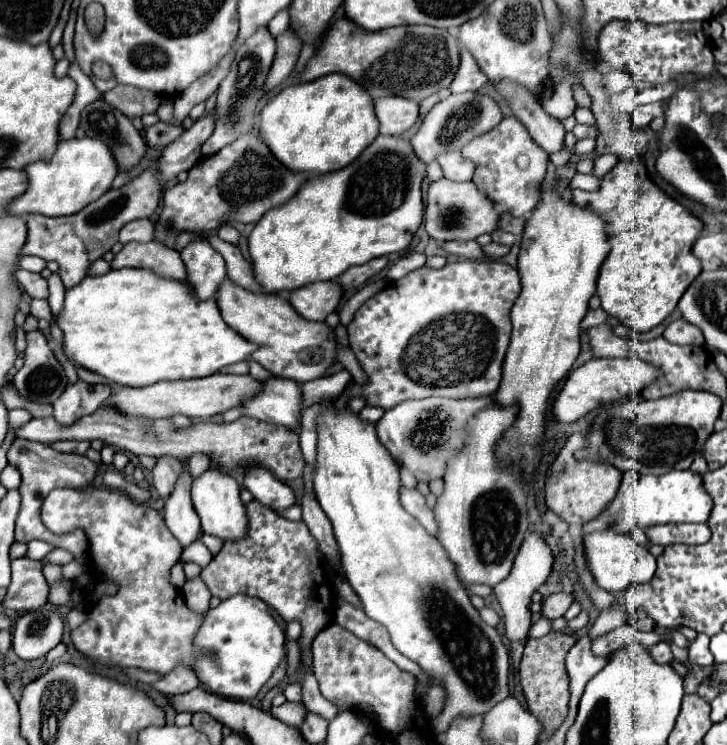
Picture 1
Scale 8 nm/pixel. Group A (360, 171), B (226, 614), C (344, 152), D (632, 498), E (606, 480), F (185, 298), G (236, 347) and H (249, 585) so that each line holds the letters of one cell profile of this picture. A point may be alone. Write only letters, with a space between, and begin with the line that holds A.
A
B
C
D
E
F G
H

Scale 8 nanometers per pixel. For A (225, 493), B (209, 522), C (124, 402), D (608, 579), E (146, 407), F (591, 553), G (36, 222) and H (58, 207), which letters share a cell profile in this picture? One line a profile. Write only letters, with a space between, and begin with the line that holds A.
A B
C E
D F
G
H

